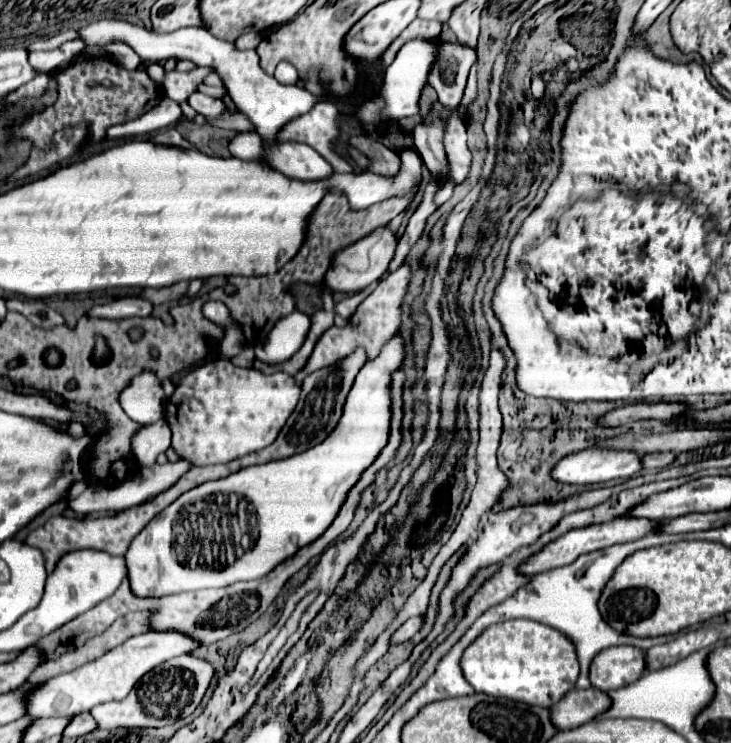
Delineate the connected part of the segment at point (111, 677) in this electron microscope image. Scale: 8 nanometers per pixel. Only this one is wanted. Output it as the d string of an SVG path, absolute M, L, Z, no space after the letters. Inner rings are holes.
M148 631L136 635L126 643L114 647L100 659L42 683L42 687L38 687L28 695L28 715L32 717L78 715L82 711L90 711L100 703L124 699L142 675L146 675L148 671L152 671L154 667L172 657L192 653L196 647L200 647L200 641L194 641L192 637L182 635L180 631Z

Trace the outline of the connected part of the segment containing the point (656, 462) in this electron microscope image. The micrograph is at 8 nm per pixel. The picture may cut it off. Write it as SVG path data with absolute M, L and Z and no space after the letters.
M650 453L644 457L644 469L646 471L652 471L652 469L662 469L662 467L670 467L674 461L676 461L676 455L674 453Z

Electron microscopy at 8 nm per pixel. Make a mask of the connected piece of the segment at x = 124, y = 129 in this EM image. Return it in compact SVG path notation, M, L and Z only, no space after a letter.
M164 97L158 107L150 109L144 117L138 117L130 123L116 125L108 129L108 139L126 139L126 137L136 137L136 135L148 135L158 129L174 125L182 117L182 109L178 103L170 101Z

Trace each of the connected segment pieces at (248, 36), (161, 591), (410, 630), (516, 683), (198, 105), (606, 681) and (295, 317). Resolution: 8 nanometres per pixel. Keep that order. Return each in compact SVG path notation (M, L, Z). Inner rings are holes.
M250 31L250 33L244 33L244 35L240 35L240 37L236 39L236 47L238 47L238 49L256 49L256 47L260 45L260 41L262 41L260 33Z
M396 333L380 349L380 355L360 369L338 427L318 447L290 459L252 465L220 481L198 485L160 511L160 515L136 535L126 553L132 593L136 597L164 597L196 591L196 587L226 587L236 581L262 579L276 563L282 563L288 555L296 555L300 547L318 539L332 525L332 519L336 519L350 487L360 481L368 463L376 461L388 443L392 373L400 369L404 357L406 339L402 333ZM378 393L384 393L384 401ZM358 455L362 455L366 463L360 463ZM232 499L244 499L252 505L252 513L244 517L246 523L242 525L238 511L232 509ZM252 515L256 515L258 531L252 541L244 541L244 533L252 533L248 523ZM220 523L230 527L220 527Z
M420 615L420 617L412 617L412 619L408 619L408 621L394 633L392 643L402 643L402 641L412 639L412 637L422 629L422 625L424 625L424 617L422 617L422 615Z
M530 619L490 625L462 655L462 671L476 693L506 697L538 707L552 707L576 687L580 663L576 647L554 627Z
M194 92L189 97L188 102L196 113L200 113L204 117L210 117L210 119L220 117L226 111L226 105L224 105L222 99L214 99L214 97L202 95L199 92Z
M610 647L598 653L590 667L590 681L602 691L612 691L638 681L646 673L644 651L638 647Z
M296 309L274 325L262 345L263 350L254 351L255 359L264 363L284 363L302 347L310 325L312 321L308 315Z

